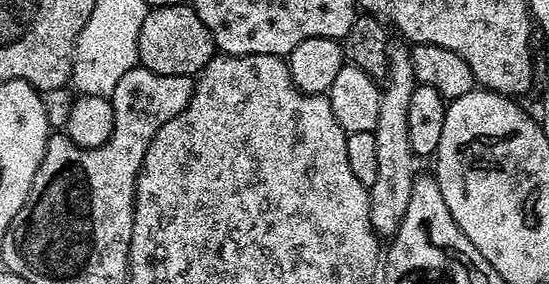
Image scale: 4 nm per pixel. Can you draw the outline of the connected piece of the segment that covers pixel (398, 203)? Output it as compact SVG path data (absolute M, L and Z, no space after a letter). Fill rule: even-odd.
M391 43L388 50L388 70L390 72L381 85L380 118L376 118L376 126L373 131L376 138L376 182L368 186L370 189L370 221L379 238L393 238L400 230L400 222L404 222L404 210L408 210L408 198L412 198L412 186L416 179L416 171L414 172L416 157L412 150L412 142L408 142L408 102L412 98L412 90L416 81L410 48L405 43Z

